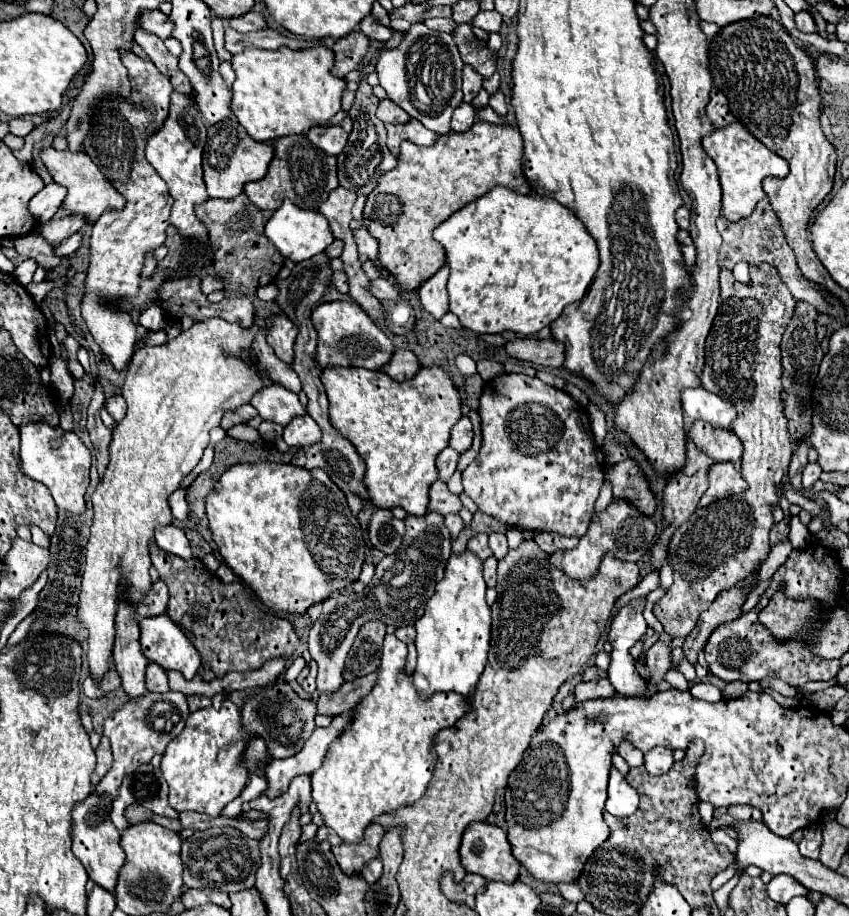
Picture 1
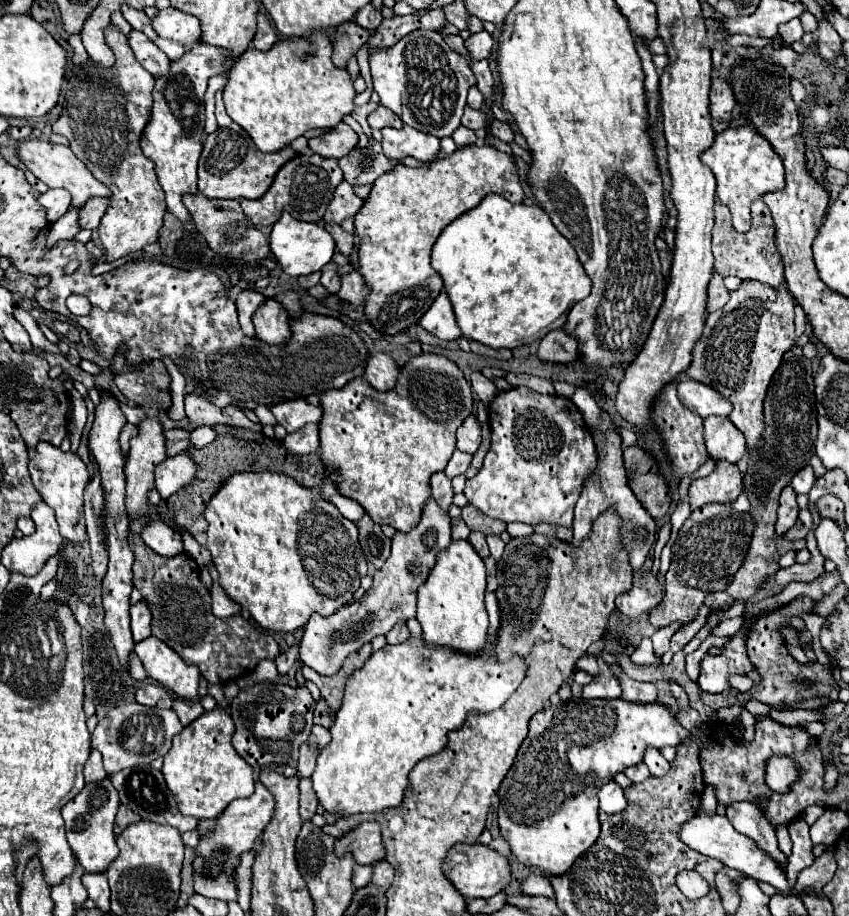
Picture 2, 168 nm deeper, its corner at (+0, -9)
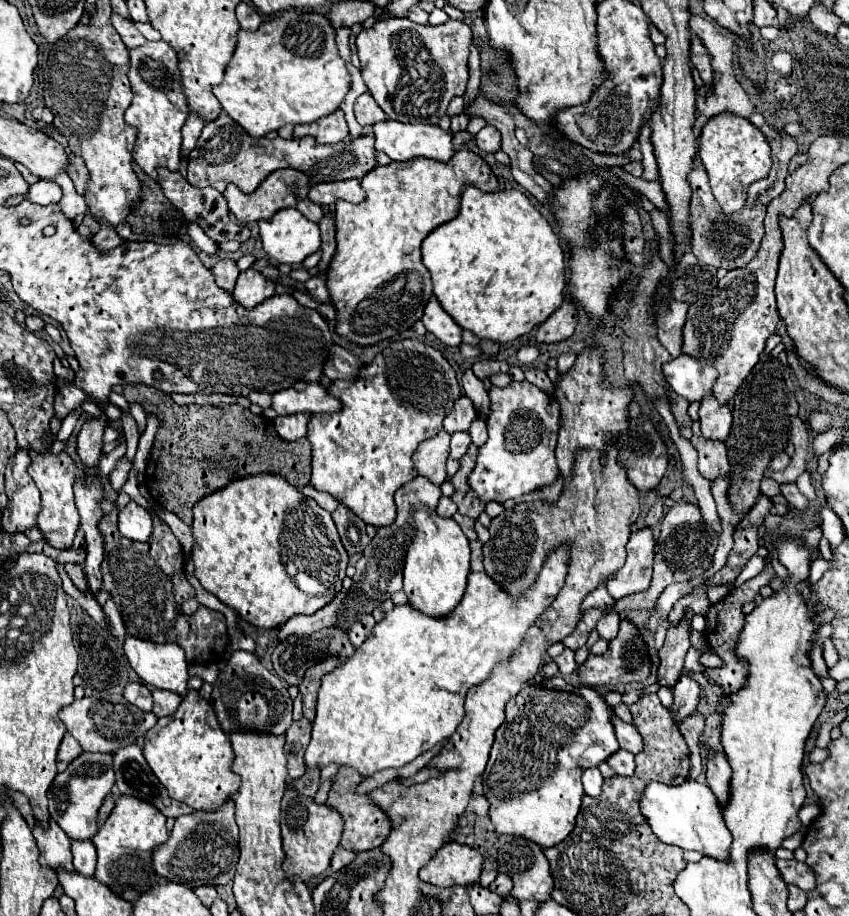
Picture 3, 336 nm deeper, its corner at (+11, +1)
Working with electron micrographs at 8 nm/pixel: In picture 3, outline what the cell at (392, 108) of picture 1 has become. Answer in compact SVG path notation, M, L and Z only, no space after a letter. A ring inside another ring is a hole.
M364 93L356 99L354 113L356 113L356 119L360 125L372 125L374 121L386 119L386 113L378 107L378 103L374 101L374 97L370 93Z

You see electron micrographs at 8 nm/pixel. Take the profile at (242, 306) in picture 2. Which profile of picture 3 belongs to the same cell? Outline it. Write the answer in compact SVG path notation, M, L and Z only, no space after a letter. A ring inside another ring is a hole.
M218 261L216 267L212 269L214 277L216 277L216 283L226 291L226 293L232 293L234 287L236 287L236 279L240 275L238 267L234 261Z

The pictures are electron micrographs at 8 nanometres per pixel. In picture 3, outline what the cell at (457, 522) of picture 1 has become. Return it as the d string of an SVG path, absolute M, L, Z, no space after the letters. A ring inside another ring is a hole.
M440 497L440 503L438 503L436 513L438 513L440 517L452 517L452 515L456 513L456 505L454 505L454 501L448 499L448 497Z

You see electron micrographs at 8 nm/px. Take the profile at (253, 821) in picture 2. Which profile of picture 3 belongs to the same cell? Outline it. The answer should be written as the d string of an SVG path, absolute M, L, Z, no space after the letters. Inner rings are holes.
M234 795L216 811L194 811L176 819L170 839L154 853L154 869L186 887L226 885L234 879L238 863L238 825L234 821Z

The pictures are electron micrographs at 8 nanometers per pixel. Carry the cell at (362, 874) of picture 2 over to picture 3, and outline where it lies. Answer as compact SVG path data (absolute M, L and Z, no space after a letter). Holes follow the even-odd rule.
M338 847L334 851L334 857L332 857L332 863L330 863L330 871L338 871L338 869L344 869L346 865L350 865L354 861L354 853L352 851L346 851L342 847Z

